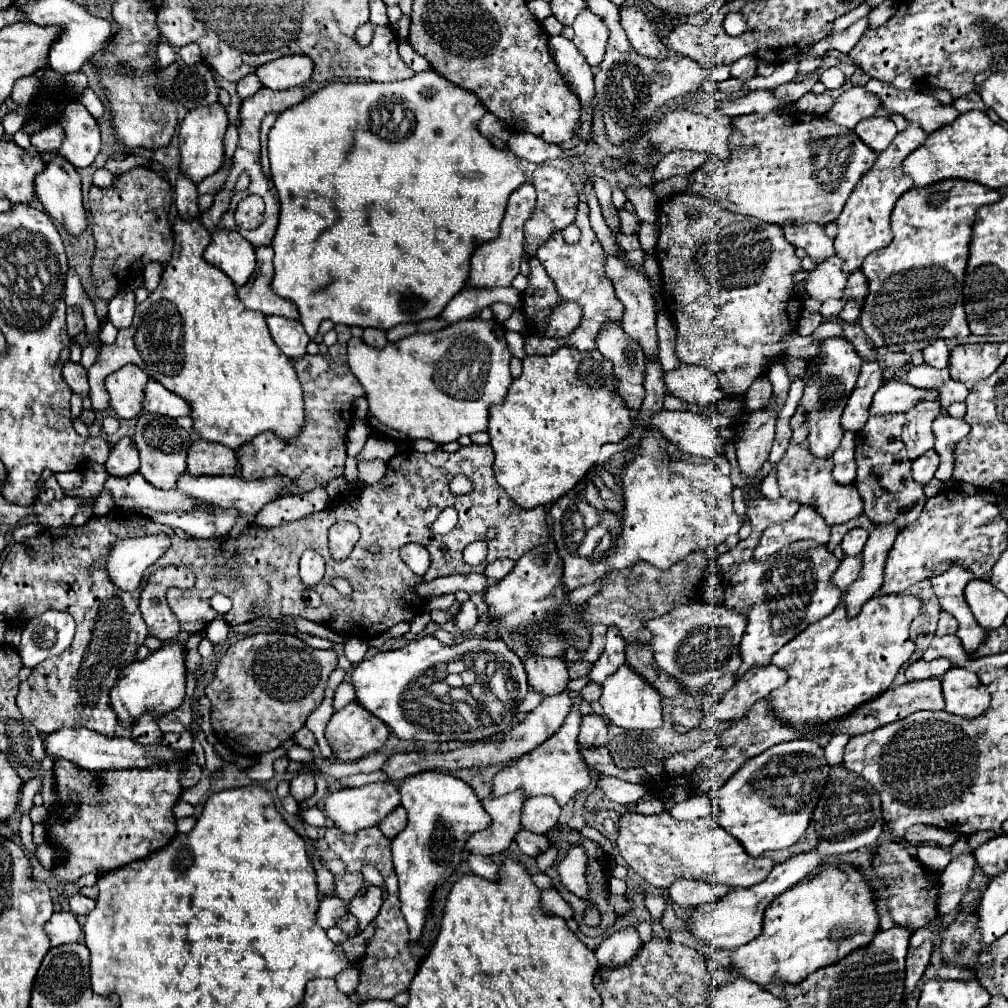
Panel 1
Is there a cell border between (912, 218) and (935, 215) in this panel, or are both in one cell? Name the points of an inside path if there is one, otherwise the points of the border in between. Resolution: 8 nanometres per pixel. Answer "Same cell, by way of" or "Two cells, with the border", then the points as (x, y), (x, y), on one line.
Same cell, by way of (917, 223)

